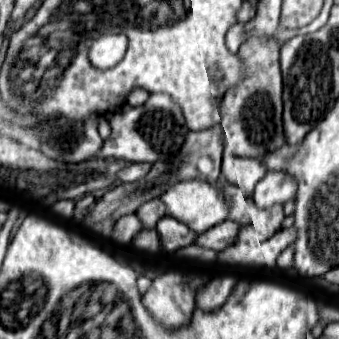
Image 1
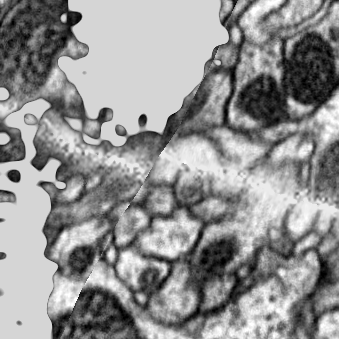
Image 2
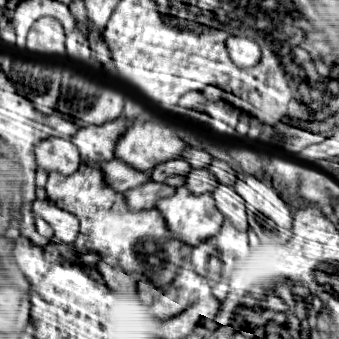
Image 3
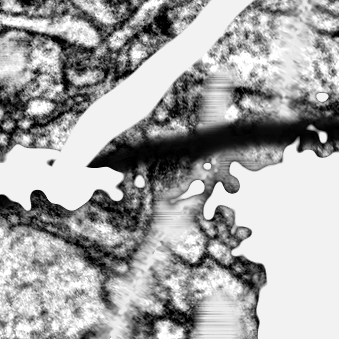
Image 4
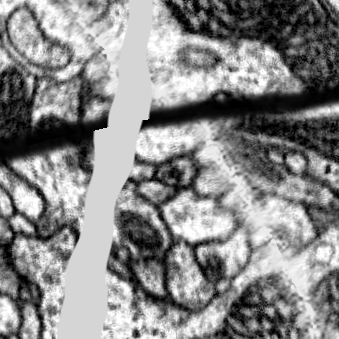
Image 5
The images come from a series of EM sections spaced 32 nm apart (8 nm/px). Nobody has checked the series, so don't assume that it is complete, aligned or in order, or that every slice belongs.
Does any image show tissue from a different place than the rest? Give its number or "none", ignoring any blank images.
4

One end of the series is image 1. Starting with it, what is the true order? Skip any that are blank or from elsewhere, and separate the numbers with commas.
1, 3, 2, 5

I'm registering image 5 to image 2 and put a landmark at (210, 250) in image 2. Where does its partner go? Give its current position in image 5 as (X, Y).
(152, 232)

